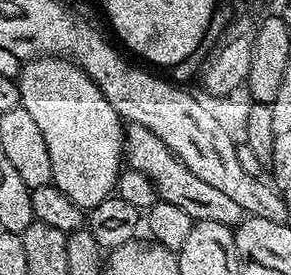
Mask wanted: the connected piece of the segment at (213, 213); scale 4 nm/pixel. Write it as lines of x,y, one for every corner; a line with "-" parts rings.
134,123
125,130
122,159
129,168
149,178
154,191
163,202
178,205
178,209
190,213
195,222
218,221
218,225
235,228
245,218
242,205
237,205
231,197
225,197
219,189
206,185
206,181
194,177
194,173
190,173
190,169
186,169
186,165
182,165
182,161
178,161
170,149
166,149
166,145
162,145
154,133
142,129
142,125

